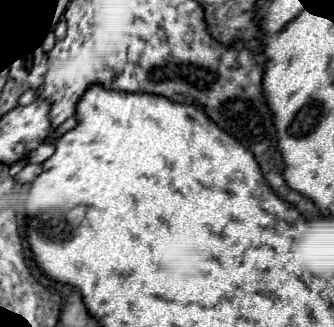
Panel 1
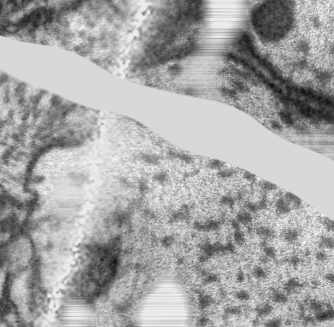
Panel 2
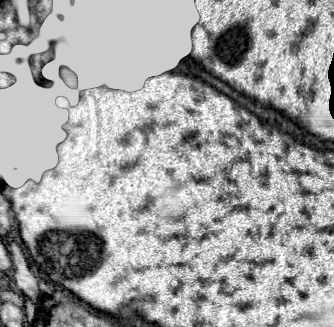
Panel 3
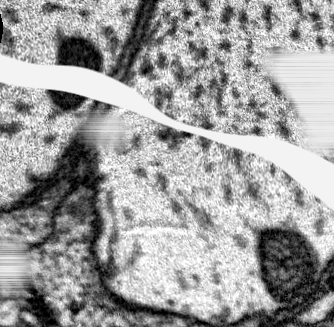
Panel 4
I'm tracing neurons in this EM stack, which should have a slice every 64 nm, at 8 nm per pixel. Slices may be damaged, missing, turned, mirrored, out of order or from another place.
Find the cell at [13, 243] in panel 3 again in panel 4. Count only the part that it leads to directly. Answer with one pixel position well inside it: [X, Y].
[312, 313]

